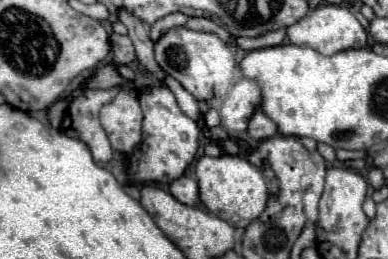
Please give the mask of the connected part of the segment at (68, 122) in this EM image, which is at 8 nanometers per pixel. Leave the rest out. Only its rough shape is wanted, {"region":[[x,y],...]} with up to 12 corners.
{"region":[[87,89],[71,101],[61,131],[83,141],[97,163],[113,147],[99,109],[119,93]]}

